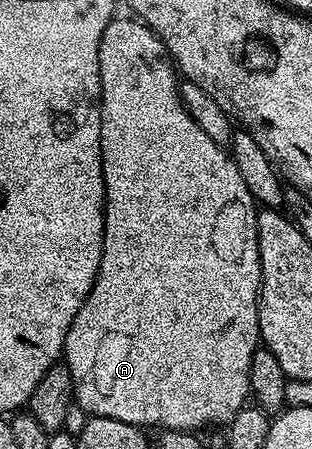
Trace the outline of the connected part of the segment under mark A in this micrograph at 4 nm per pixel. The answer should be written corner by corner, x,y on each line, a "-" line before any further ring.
113,18
106,26
106,30
100,39
100,45
98,46
100,117
102,118
100,149
102,150
102,170
104,171
104,245
102,246
102,262
100,263
100,269
96,275
94,286
90,290
90,294
86,298
82,310
78,310
78,318
74,318
74,322
66,334
66,342
64,343
64,351
62,353
62,364
68,368
69,376
72,379
71,395
74,397
75,403
80,404
88,416
118,418
118,422
126,422
127,424
135,424
137,426
157,424
157,429
160,430
172,429
174,431
189,433
193,430
198,430
196,428
202,427
203,424
221,424
221,426
227,426
232,423
234,414
238,414
238,410
249,403
250,389
248,383
250,382
250,362
254,358
258,345
261,343
260,323
258,322
258,310
260,309
260,255
258,254
258,230
260,227
256,221
258,205
253,200
250,190
242,178
242,174
238,174
238,166
233,162
231,155
221,145
216,144
214,138
210,138
210,134
206,134
206,130
202,130
202,126
198,126
198,122
194,122
194,118
190,116
186,110
186,106
180,101
178,72
160,37
139,19
127,19
120,20
120,18

